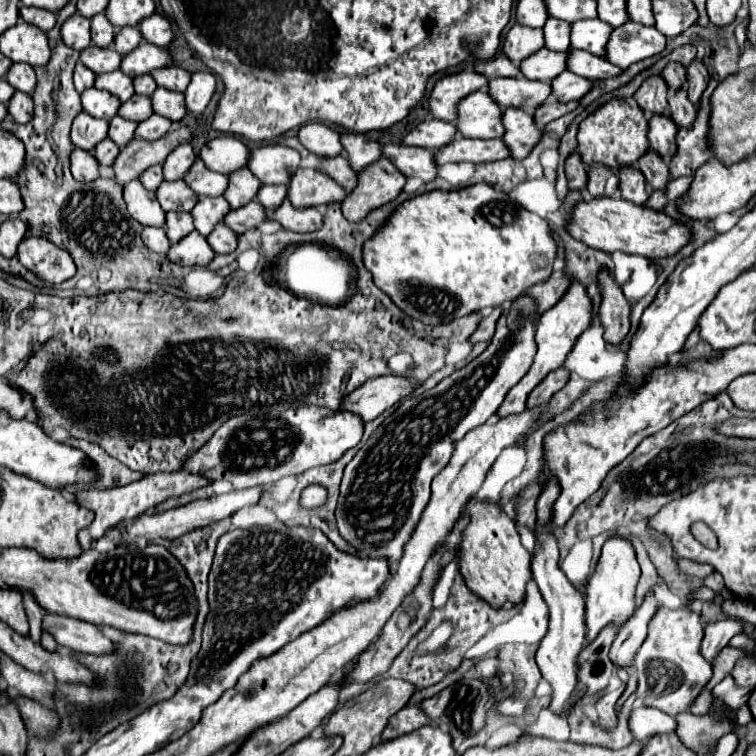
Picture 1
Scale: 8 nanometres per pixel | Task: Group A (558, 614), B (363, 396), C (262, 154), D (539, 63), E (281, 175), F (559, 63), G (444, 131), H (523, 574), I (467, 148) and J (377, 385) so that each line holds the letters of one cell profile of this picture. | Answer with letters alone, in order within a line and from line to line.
A
B J
C E
D F
G
H
I

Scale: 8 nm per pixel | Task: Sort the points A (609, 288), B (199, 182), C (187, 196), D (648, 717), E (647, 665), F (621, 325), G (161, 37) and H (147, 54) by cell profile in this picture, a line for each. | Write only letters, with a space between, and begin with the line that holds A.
A F
B
C
D
E
G
H

